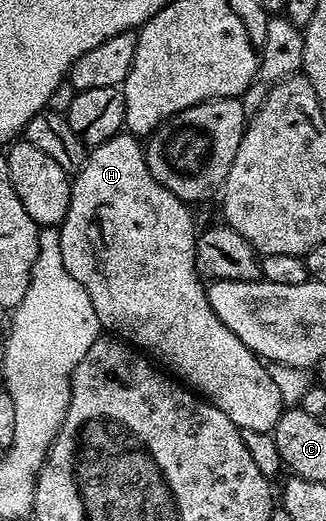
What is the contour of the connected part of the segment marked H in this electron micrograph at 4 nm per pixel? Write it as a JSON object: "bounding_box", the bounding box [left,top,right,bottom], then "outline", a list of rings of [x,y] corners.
{"bounding_box":[58,133,286,433],"outline":[[[121,133],[110,137],[110,141],[87,152],[84,167],[75,172],[72,179],[70,209],[58,227],[62,265],[66,265],[70,277],[88,291],[90,305],[94,305],[94,313],[98,313],[105,332],[115,333],[133,348],[147,353],[195,394],[222,409],[241,432],[254,429],[271,433],[286,409],[285,403],[260,356],[242,345],[242,341],[218,321],[208,300],[205,280],[200,280],[202,271],[196,265],[198,226],[188,211],[191,211],[189,204],[152,176],[137,136]]]}

